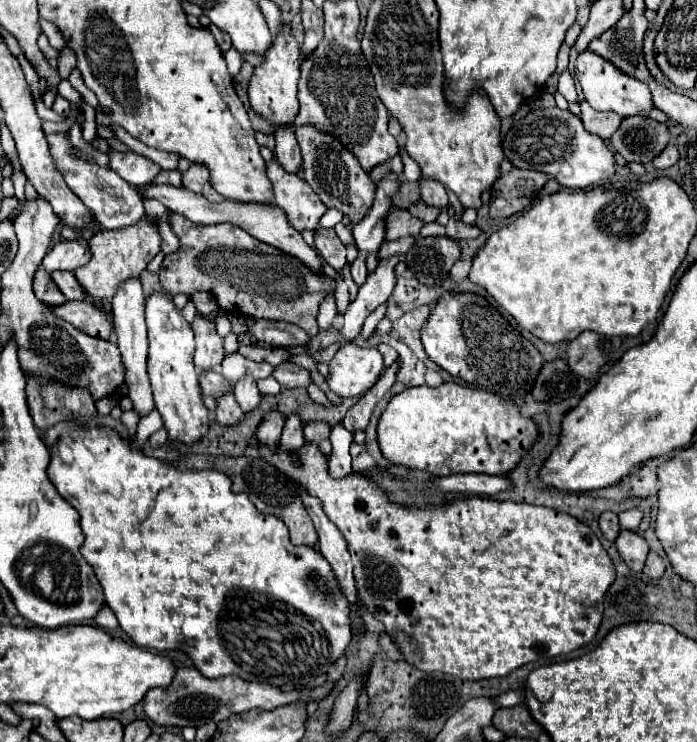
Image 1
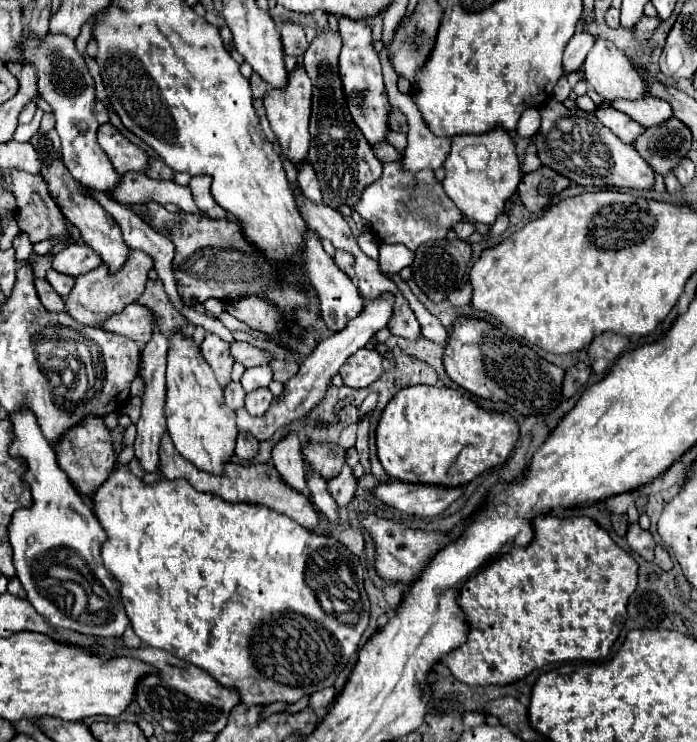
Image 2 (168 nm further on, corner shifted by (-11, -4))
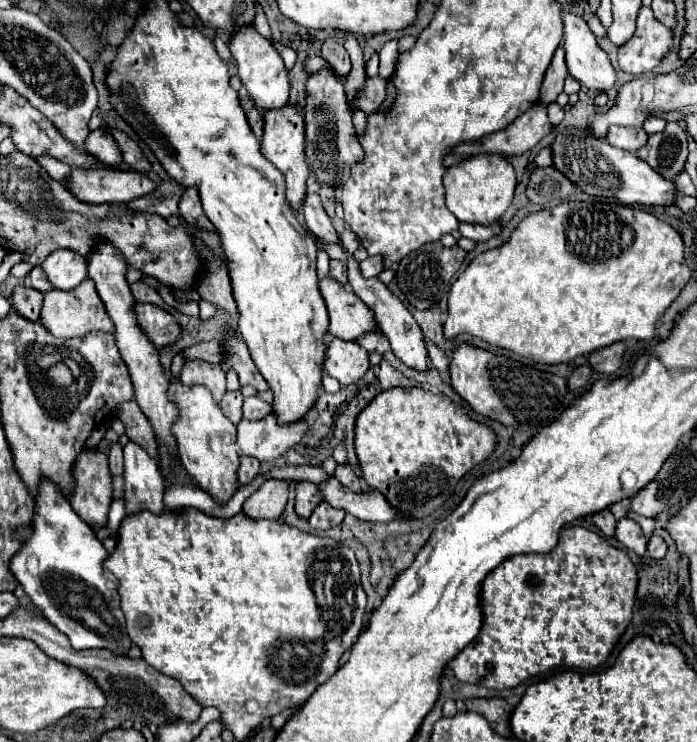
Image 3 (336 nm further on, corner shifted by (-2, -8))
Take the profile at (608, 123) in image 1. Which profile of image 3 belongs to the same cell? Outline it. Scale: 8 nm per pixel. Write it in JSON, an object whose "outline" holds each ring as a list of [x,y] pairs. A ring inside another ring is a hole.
{"outline":[[[611,126],[607,130],[605,140],[615,148],[621,148],[621,150],[627,150],[627,152],[637,152],[641,146],[645,146],[647,134],[645,134],[643,128],[631,130],[631,128],[625,128],[625,126]]]}

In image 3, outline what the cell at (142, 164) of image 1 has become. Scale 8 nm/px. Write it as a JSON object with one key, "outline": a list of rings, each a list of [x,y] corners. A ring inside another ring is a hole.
{"outline":[[[101,126],[97,130],[93,130],[89,136],[87,136],[87,146],[85,150],[97,158],[101,164],[113,168],[113,166],[119,166],[121,164],[121,152],[117,148],[117,142],[115,138]]]}

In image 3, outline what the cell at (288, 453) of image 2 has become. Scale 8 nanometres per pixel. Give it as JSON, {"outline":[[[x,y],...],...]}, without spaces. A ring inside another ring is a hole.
{"outline":[[[269,478],[261,484],[261,488],[251,494],[245,504],[243,512],[251,518],[267,518],[267,520],[277,520],[287,504],[289,496],[289,484],[287,480],[277,480]]]}

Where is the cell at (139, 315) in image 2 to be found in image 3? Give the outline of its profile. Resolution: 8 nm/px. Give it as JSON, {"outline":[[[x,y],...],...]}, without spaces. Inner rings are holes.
{"outline":[[[135,304],[133,310],[137,316],[137,324],[141,326],[141,330],[147,334],[147,338],[157,348],[173,344],[179,338],[181,328],[177,320],[171,314],[167,314],[165,310],[153,304]]]}

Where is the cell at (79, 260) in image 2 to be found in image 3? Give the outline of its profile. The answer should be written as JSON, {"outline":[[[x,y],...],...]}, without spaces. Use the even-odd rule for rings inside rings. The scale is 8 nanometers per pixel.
{"outline":[[[55,250],[41,264],[53,288],[71,290],[87,278],[87,260],[71,250]]]}

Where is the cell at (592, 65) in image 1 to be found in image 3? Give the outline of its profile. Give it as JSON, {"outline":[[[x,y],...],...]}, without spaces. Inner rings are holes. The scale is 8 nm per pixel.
{"outline":[[[563,12],[565,24],[565,60],[569,74],[585,88],[595,92],[607,92],[617,82],[617,72],[609,62],[609,56],[599,48],[589,26],[573,16]]]}

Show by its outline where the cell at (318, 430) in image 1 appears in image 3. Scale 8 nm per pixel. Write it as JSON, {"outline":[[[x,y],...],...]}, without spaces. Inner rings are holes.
{"outline":[[[297,482],[297,488],[295,488],[295,510],[299,516],[303,518],[309,518],[313,508],[321,502],[321,492],[319,492],[319,486],[313,484],[313,482]]]}

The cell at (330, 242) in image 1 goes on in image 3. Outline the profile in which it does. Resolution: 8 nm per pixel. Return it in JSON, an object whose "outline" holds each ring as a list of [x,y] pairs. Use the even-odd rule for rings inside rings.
{"outline":[[[331,260],[331,272],[329,272],[337,282],[341,284],[347,284],[347,268],[345,268],[345,262],[341,260]]]}

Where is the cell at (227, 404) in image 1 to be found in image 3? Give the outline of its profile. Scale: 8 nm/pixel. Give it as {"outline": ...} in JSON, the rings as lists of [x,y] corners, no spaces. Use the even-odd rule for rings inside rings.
{"outline":[[[243,456],[239,464],[239,482],[249,484],[255,476],[259,476],[259,460],[253,456]]]}

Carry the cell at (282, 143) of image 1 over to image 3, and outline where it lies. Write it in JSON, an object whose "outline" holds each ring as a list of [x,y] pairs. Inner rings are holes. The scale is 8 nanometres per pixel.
{"outline":[[[307,194],[303,200],[303,216],[309,230],[325,242],[337,242],[337,232],[331,224],[331,218],[321,206],[321,198],[317,194]]]}

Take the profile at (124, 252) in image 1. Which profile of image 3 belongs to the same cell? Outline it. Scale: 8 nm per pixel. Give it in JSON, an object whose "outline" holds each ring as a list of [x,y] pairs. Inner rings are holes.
{"outline":[[[85,278],[77,288],[73,290],[49,290],[45,294],[43,310],[41,310],[41,322],[59,338],[73,338],[83,336],[87,332],[109,332],[115,334],[115,326],[103,308],[103,302],[95,290],[95,282],[91,278]]]}

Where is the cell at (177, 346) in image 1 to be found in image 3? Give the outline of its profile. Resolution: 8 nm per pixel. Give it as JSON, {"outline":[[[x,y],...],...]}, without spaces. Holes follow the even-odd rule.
{"outline":[[[171,378],[167,396],[179,408],[179,416],[171,426],[171,434],[175,436],[181,464],[201,490],[209,492],[217,502],[227,502],[239,488],[237,482],[239,454],[235,446],[233,422],[221,412],[219,404],[213,400],[211,390],[207,386],[201,384],[189,386],[183,384],[181,378]]]}

